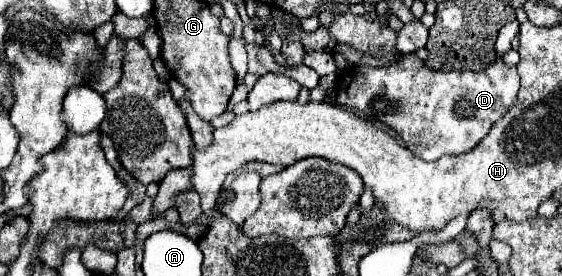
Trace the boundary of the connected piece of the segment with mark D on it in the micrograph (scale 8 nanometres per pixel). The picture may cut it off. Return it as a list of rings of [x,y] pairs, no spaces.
[[[416,52],[402,56],[402,60],[372,68],[372,66],[352,66],[340,78],[340,92],[336,102],[344,108],[354,108],[358,112],[368,114],[370,118],[380,120],[382,124],[390,126],[400,134],[406,146],[424,160],[438,160],[446,154],[462,154],[470,152],[478,142],[490,132],[490,128],[508,112],[508,108],[516,102],[516,94],[520,88],[520,78],[516,68],[504,66],[496,60],[482,72],[472,70],[450,70],[450,72],[436,72],[428,68]]]

